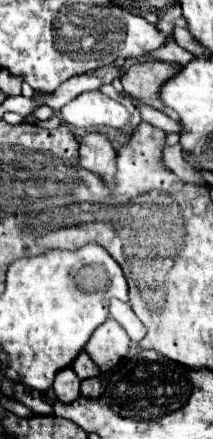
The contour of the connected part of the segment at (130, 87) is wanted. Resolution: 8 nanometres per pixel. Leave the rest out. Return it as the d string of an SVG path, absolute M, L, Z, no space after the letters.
M138 61L126 73L122 73L120 81L124 93L128 93L134 101L142 105L150 105L154 109L162 109L164 105L158 99L158 87L172 75L176 75L180 65L168 65L162 61Z

